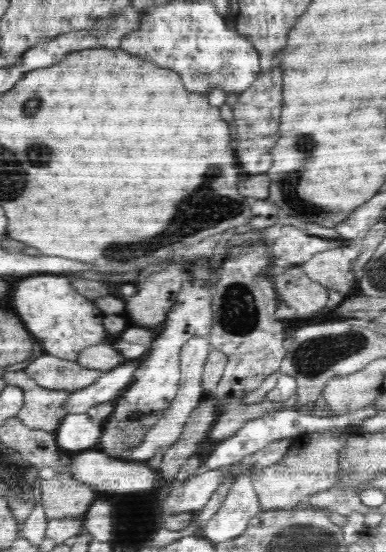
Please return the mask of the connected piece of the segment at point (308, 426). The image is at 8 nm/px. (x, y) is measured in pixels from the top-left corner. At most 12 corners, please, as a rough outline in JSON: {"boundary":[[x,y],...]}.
{"boundary":[[294,408],[247,421],[216,442],[202,470],[243,461],[269,443],[361,425],[356,411],[318,417]]}

